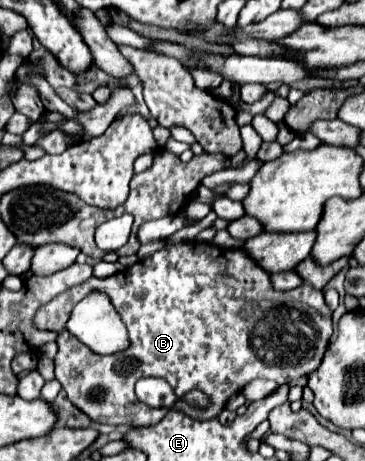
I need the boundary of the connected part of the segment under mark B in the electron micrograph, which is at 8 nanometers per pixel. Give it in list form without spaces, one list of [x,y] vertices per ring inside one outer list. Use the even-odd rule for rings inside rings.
[[[181,242],[181,244],[165,244],[159,252],[149,256],[147,260],[135,262],[131,268],[125,268],[107,278],[91,276],[85,284],[77,284],[67,292],[55,296],[49,304],[45,304],[37,316],[35,326],[57,332],[59,352],[55,356],[55,378],[61,382],[69,400],[83,410],[91,420],[103,424],[125,424],[125,426],[153,426],[161,418],[165,418],[171,410],[185,412],[195,420],[213,420],[219,418],[227,400],[241,392],[243,386],[255,378],[273,380],[277,384],[293,382],[295,378],[313,372],[327,350],[329,336],[333,334],[331,326],[331,310],[323,300],[323,292],[303,284],[301,288],[277,292],[271,286],[269,272],[259,268],[245,250],[241,248],[219,248],[211,242]],[[89,292],[103,292],[111,298],[111,304],[119,312],[123,324],[129,330],[129,348],[117,352],[113,356],[93,354],[93,350],[81,344],[73,334],[65,332],[65,324],[69,320],[69,312],[75,308],[79,300],[83,300]],[[139,378],[163,378],[173,388],[175,400],[173,408],[151,408],[137,400],[135,382]],[[189,390],[201,390],[209,394],[211,404],[205,410],[189,406],[183,396]]]

